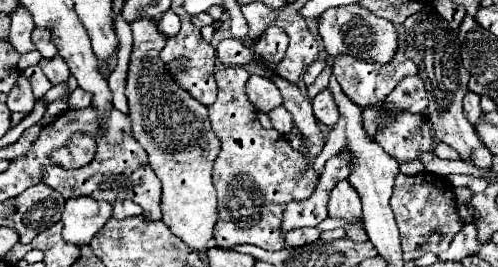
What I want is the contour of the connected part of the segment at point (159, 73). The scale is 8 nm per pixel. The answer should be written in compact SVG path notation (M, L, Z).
M137 17L131 21L133 53L127 75L129 117L133 123L133 137L149 155L149 163L163 185L161 211L165 225L195 251L205 251L213 239L217 221L217 195L211 181L213 161L219 155L219 139L213 133L207 117L207 107L195 101L181 89L159 59L167 37L157 29L151 17Z

